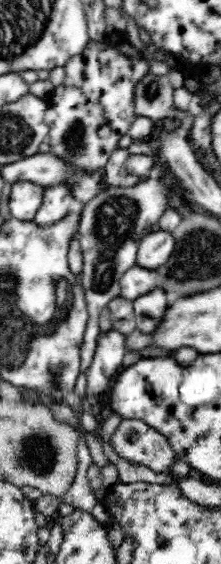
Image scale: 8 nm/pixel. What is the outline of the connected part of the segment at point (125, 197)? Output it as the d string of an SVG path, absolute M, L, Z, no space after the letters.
M157 174L133 186L111 186L83 205L79 215L77 236L83 252L81 285L84 289L88 319L80 347L81 371L87 372L92 365L97 335L101 332L98 322L101 310L112 299L120 296L121 276L130 267L137 265L136 255L140 241L151 231L155 231L153 225L167 210L165 187L167 180L163 180Z

